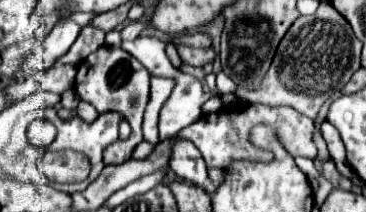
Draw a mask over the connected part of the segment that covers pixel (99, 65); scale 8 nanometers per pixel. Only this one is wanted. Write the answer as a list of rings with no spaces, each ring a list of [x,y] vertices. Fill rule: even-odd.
[[[101,46],[97,52],[87,56],[79,66],[77,66],[77,78],[75,78],[75,90],[81,100],[93,104],[97,112],[119,112],[131,126],[131,136],[127,140],[117,140],[105,148],[103,162],[105,164],[121,164],[131,158],[131,152],[135,146],[143,140],[141,136],[141,122],[143,122],[143,112],[149,100],[149,72],[137,58],[127,54],[121,48],[109,48]]]

